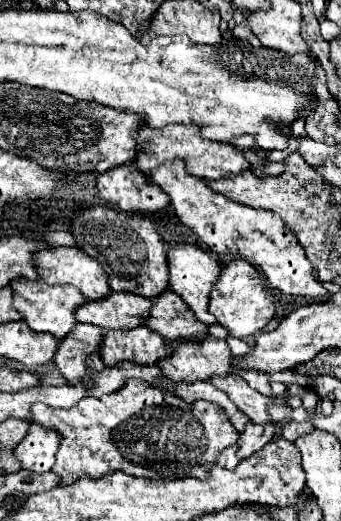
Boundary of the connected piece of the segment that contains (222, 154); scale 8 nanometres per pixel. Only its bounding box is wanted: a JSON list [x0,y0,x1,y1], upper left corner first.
[135,125,251,179]

